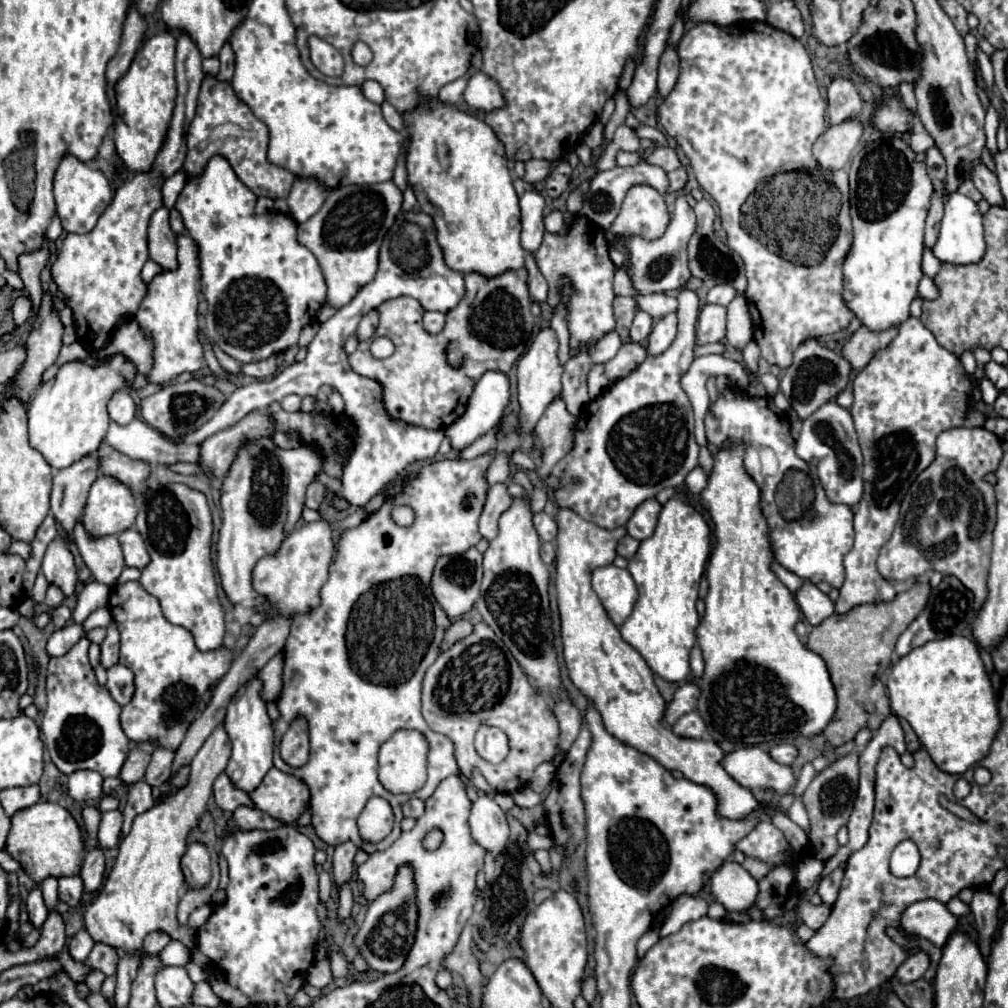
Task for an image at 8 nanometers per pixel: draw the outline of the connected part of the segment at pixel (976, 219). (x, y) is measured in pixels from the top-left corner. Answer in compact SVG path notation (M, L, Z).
M952 193L948 203L946 203L946 209L944 209L940 235L938 235L938 241L932 249L932 253L942 263L968 265L968 263L980 261L984 249L986 249L986 243L984 243L984 237L982 237L982 213L978 211L976 201L972 201L970 197L966 197L962 193Z

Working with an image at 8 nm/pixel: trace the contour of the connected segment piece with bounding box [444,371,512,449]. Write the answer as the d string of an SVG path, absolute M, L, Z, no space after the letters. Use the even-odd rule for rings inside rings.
M486 371L480 381L476 383L472 395L470 395L470 401L468 401L468 407L464 411L462 417L458 417L458 421L454 421L454 425L450 425L444 433L450 437L452 441L452 447L454 449L462 449L462 447L468 447L470 443L474 443L480 435L488 433L490 429L494 429L498 423L500 423L500 417L504 413L504 409L510 405L510 379L506 373L502 371Z

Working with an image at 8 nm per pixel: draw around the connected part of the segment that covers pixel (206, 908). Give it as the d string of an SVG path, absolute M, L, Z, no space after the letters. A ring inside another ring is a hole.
M202 905L202 907L198 907L198 909L190 915L188 925L190 925L190 927L194 927L194 929L198 929L200 925L204 925L204 923L206 923L206 919L210 917L210 913L212 913L212 907L210 907L210 905Z

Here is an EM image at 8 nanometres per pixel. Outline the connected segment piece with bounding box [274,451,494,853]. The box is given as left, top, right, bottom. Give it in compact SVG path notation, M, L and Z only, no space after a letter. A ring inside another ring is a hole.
M488 451L488 453L484 453L484 455L476 457L476 459L470 459L470 461L464 461L464 459L448 461L448 459L444 459L444 461L434 461L434 463L422 465L422 469L418 471L418 477L416 477L414 481L408 481L408 483L406 483L402 495L392 497L392 499L386 499L384 505L382 505L376 513L368 515L364 523L360 523L360 525L354 527L354 529L348 529L348 531L340 537L338 547L336 547L334 561L332 561L332 565L330 565L330 577L328 577L328 581L324 583L324 587L320 589L320 605L314 607L314 609L308 611L308 613L300 613L300 615L294 617L294 623L292 623L292 629L290 629L290 637L288 637L288 641L286 641L286 647L284 647L284 687L282 687L282 693L280 693L280 699L278 699L280 721L274 723L274 735L276 735L276 737L274 737L274 745L276 745L276 749L274 749L274 767L282 769L282 771L286 771L286 773L290 773L290 775L302 777L302 781L306 781L306 785L310 787L310 809L312 809L312 813L314 813L314 815L312 815L312 825L314 825L318 837L324 839L328 845L340 845L342 841L348 841L348 839L350 839L350 841L354 841L354 843L358 845L358 849L364 849L364 851L368 851L368 853L374 853L374 851L380 851L380 849L390 847L390 845L398 839L398 835L400 835L400 821L402 821L402 809L400 809L400 805L402 805L404 801L412 799L412 797L418 797L418 799L430 797L430 793L434 793L434 789L438 787L440 781L444 781L446 777L450 777L450 773L458 773L458 765L456 765L456 761L454 761L454 745L452 745L452 741L450 741L446 735L440 735L440 733L432 731L432 729L426 725L426 721L424 721L424 717L422 717L422 713L420 713L420 693L422 693L424 673L426 673L426 669L436 661L436 657L440 655L440 643L442 643L442 639L444 639L446 629L450 627L450 619L446 617L446 613L442 611L442 607L434 601L434 595L430 593L430 577L432 577L432 569L434 569L438 557L442 557L442 555L461 555L466 549L474 547L474 545L482 539L482 535L478 533L478 517L480 517L482 505L484 505L484 499L486 499L486 489L488 489L484 475L486 475L486 469L488 469L488 465L492 463L492 459L494 459L494 451ZM394 505L412 507L412 509L414 509L414 515L416 515L416 517L414 517L414 523L408 525L408 527L396 525L394 519L392 519L392 507L394 507ZM296 715L304 715L304 717L308 719L308 731L310 731L310 759L308 759L306 765L298 767L298 769L296 769L296 767L290 767L288 763L284 763L284 759L278 755L278 753L280 753L280 749L278 749L280 739L282 739L284 731L286 731L286 727L288 727L288 723L290 723ZM396 729L418 729L418 731L424 733L424 735L428 737L428 741L430 741L428 781L426 781L426 785L424 785L422 789L418 789L414 795L394 795L394 793L386 791L386 789L380 785L380 781L378 781L378 773L376 773L376 753L378 753L378 747L380 747ZM370 797L382 797L382 799L386 799L386 801L390 803L392 811L394 811L394 829L392 829L392 833L390 833L386 839L382 839L382 841L378 841L378 843L368 843L368 841L364 841L364 839L358 835L358 825L356 825L358 815L362 813L362 809L364 809L364 805L368 803Z

